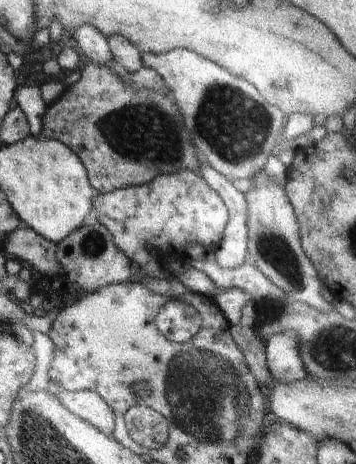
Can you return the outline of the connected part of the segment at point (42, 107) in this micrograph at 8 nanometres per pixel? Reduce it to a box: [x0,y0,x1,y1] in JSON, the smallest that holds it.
[16,85,47,137]

